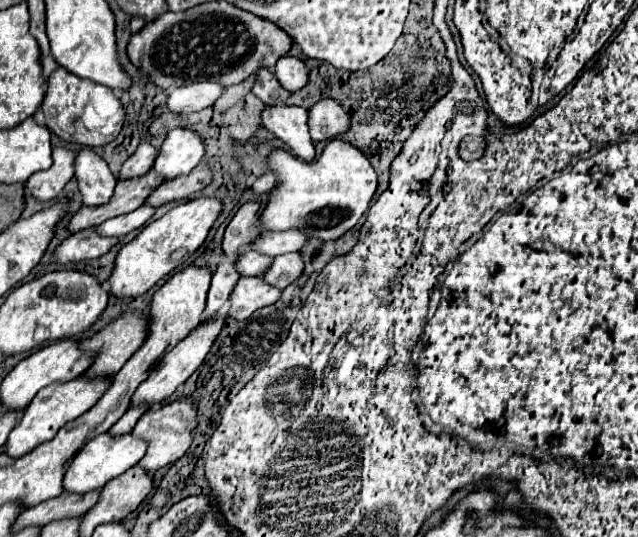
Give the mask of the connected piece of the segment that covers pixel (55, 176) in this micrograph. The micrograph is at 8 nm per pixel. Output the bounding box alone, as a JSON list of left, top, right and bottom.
[27,148,75,202]

